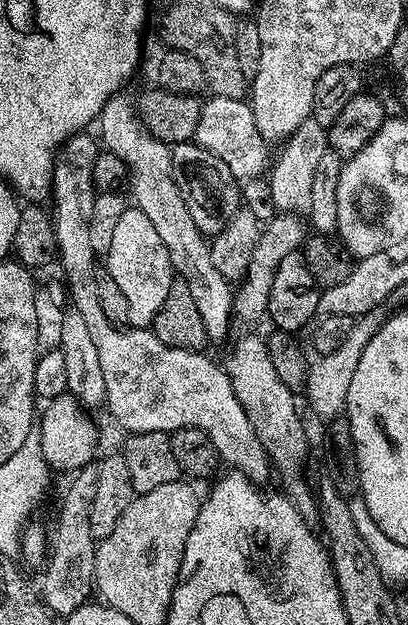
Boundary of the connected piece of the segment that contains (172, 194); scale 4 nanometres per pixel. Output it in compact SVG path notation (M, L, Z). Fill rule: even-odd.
M126 94L113 96L104 106L102 115L96 121L96 128L102 131L100 135L100 144L105 151L116 154L126 163L128 173L129 191L134 191L133 203L148 218L152 218L152 226L156 226L156 234L160 234L160 242L168 250L170 265L174 267L177 279L188 282L188 290L192 293L192 298L200 313L200 318L204 321L204 330L211 341L218 340L221 336L226 336L230 332L230 320L234 310L234 295L232 293L231 281L216 270L212 262L212 250L210 249L210 240L202 235L201 230L192 222L192 214L188 214L188 206L184 202L184 194L180 194L180 186L176 186L174 177L174 163L172 162L171 145L165 144L162 140L157 140L150 132L150 129L142 123L135 101L130 101Z

